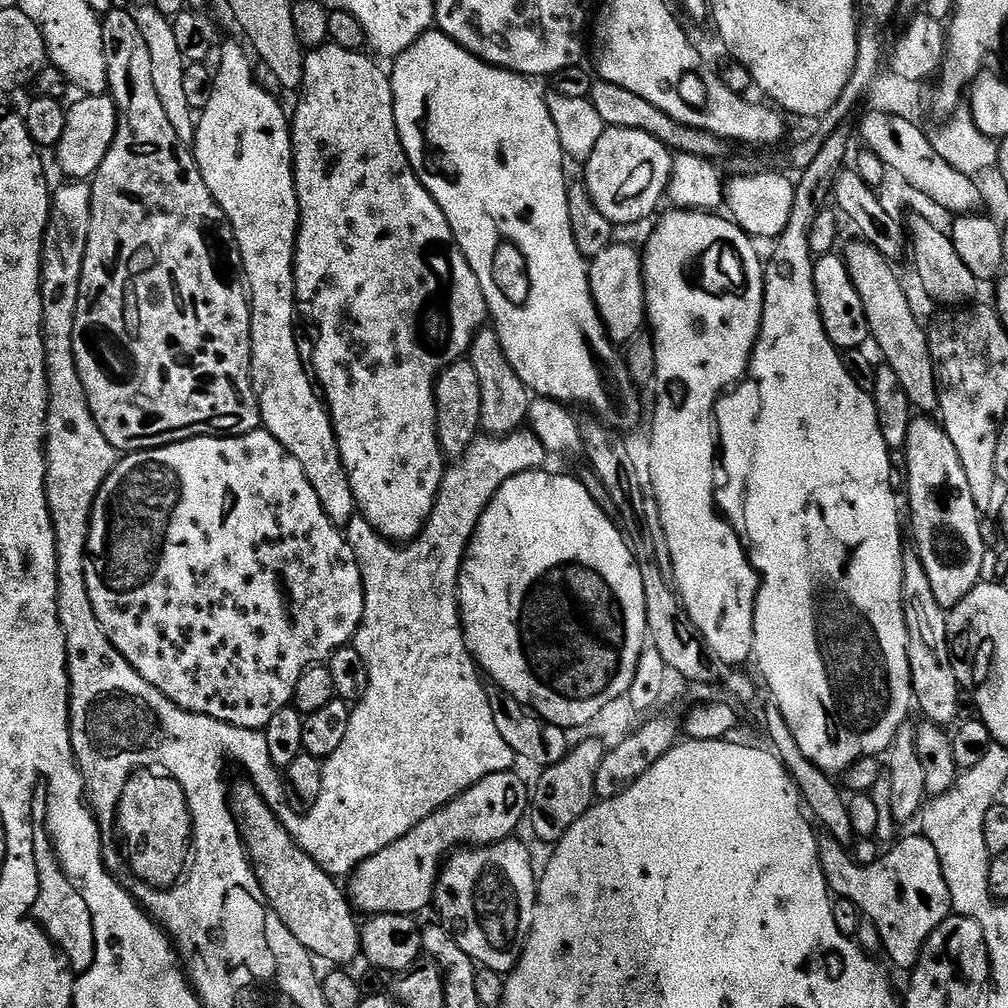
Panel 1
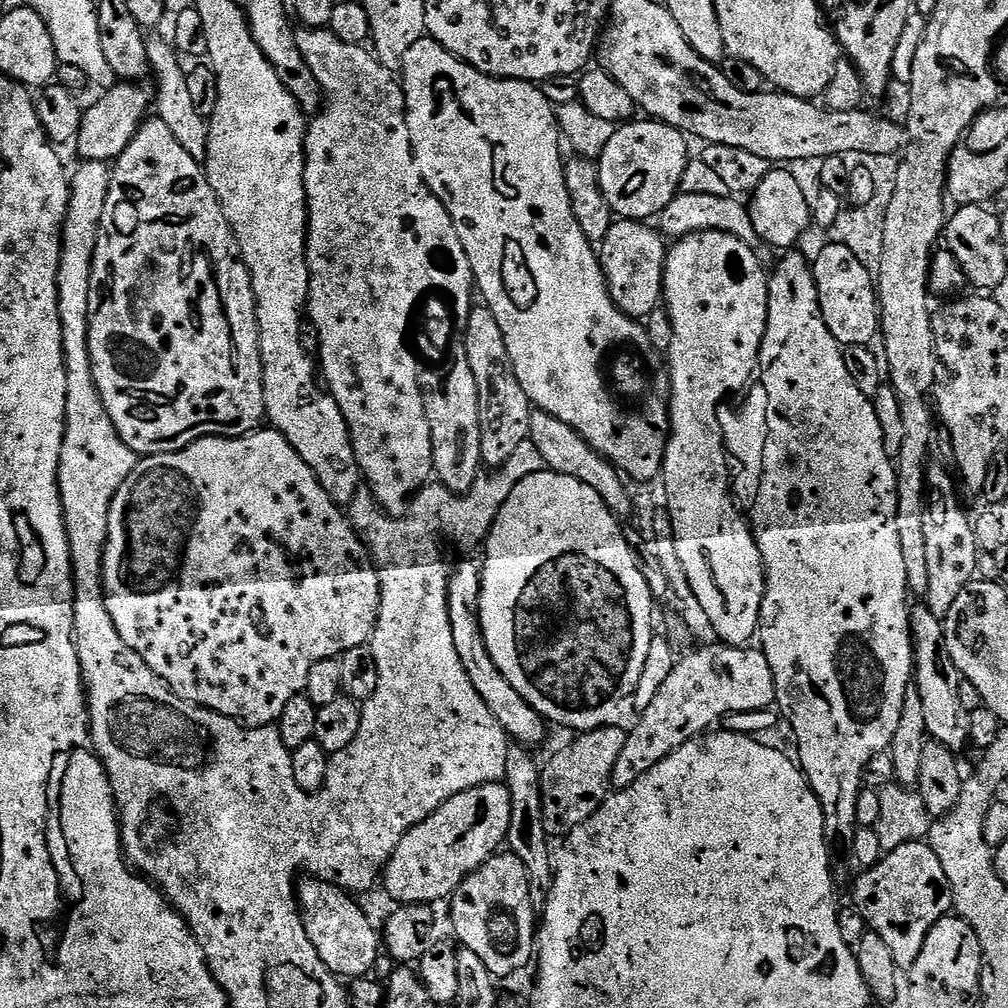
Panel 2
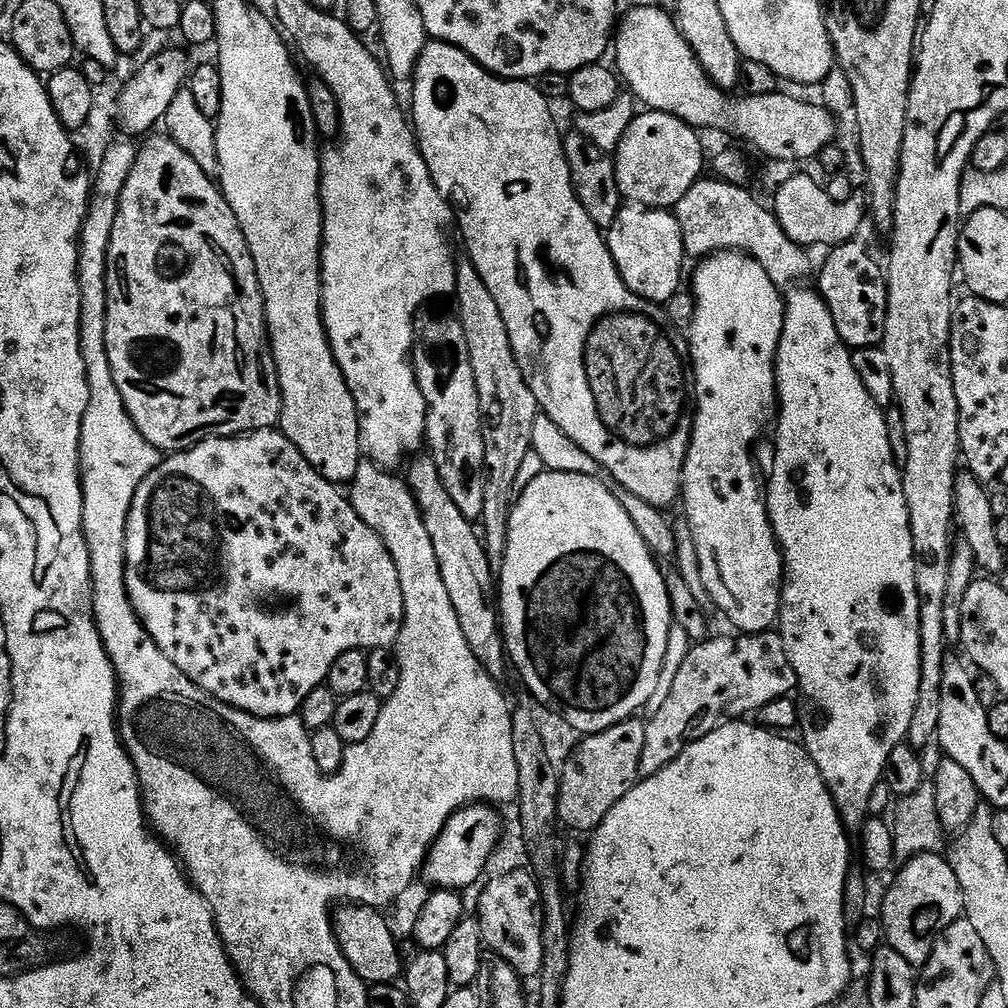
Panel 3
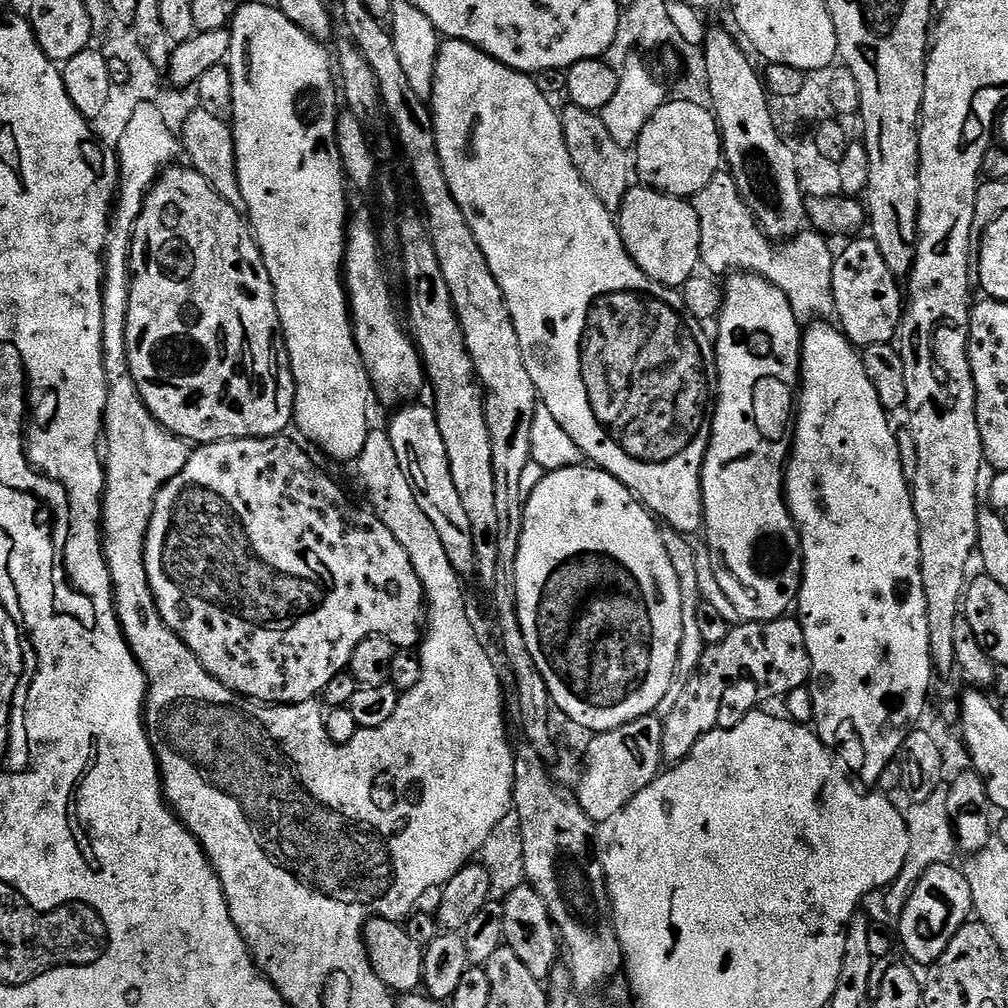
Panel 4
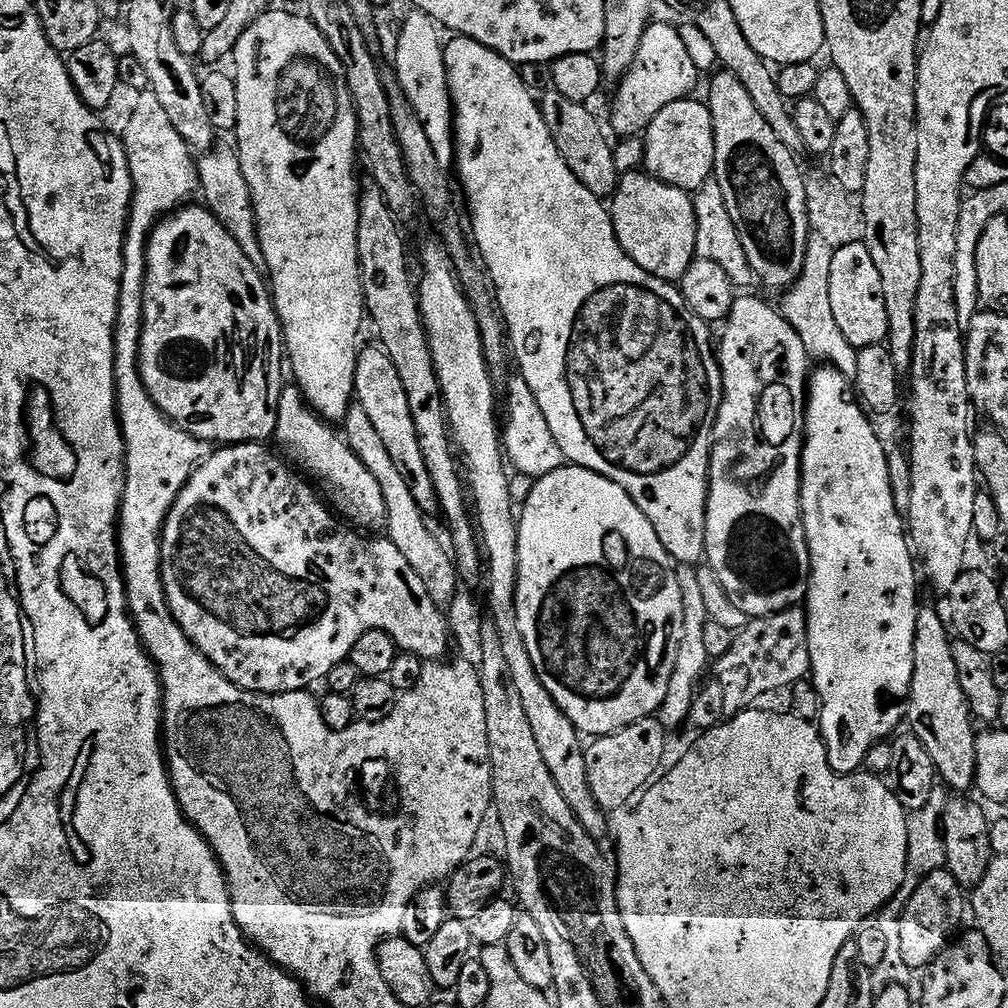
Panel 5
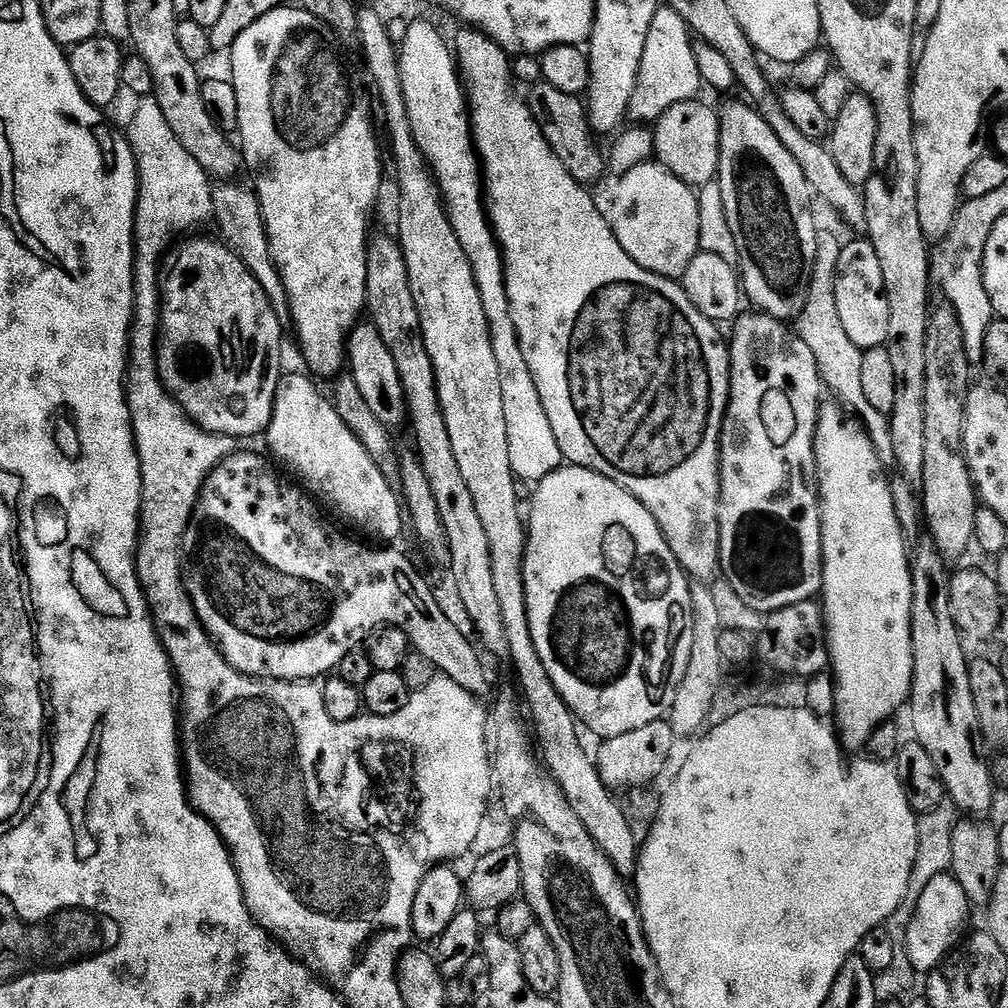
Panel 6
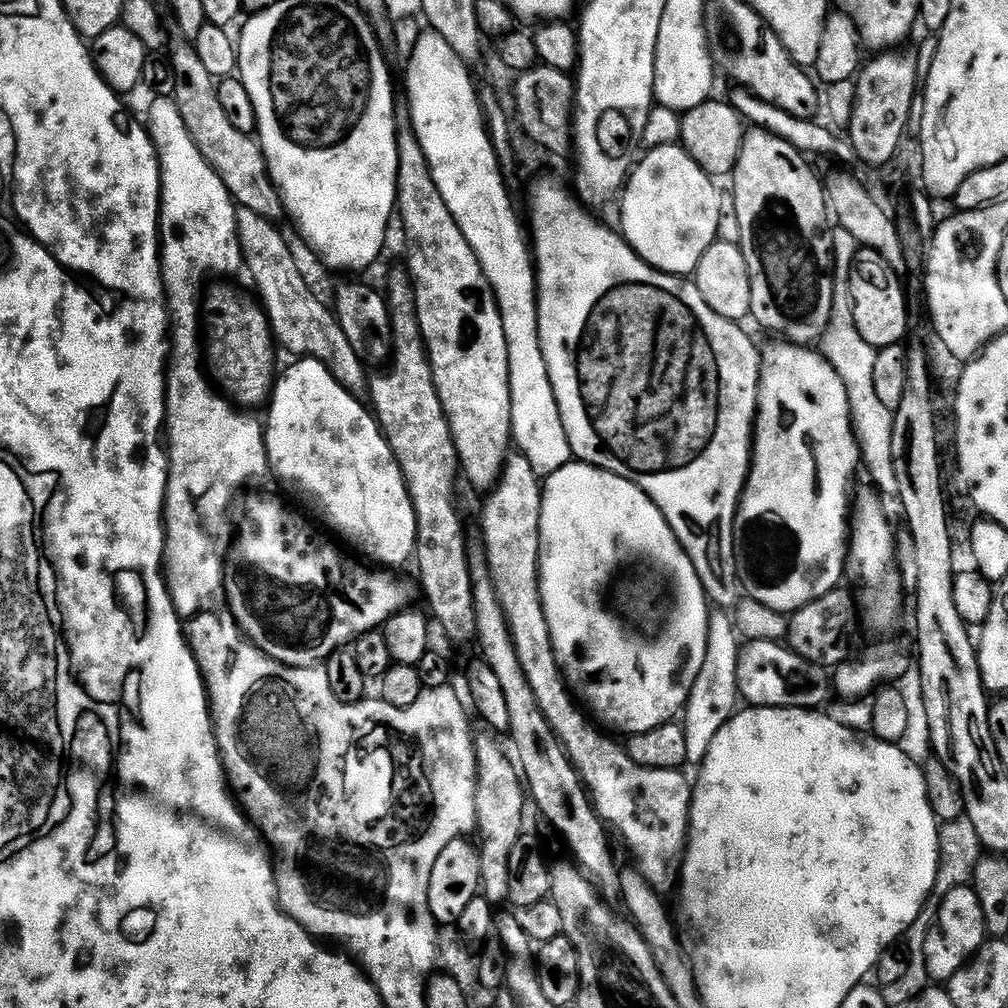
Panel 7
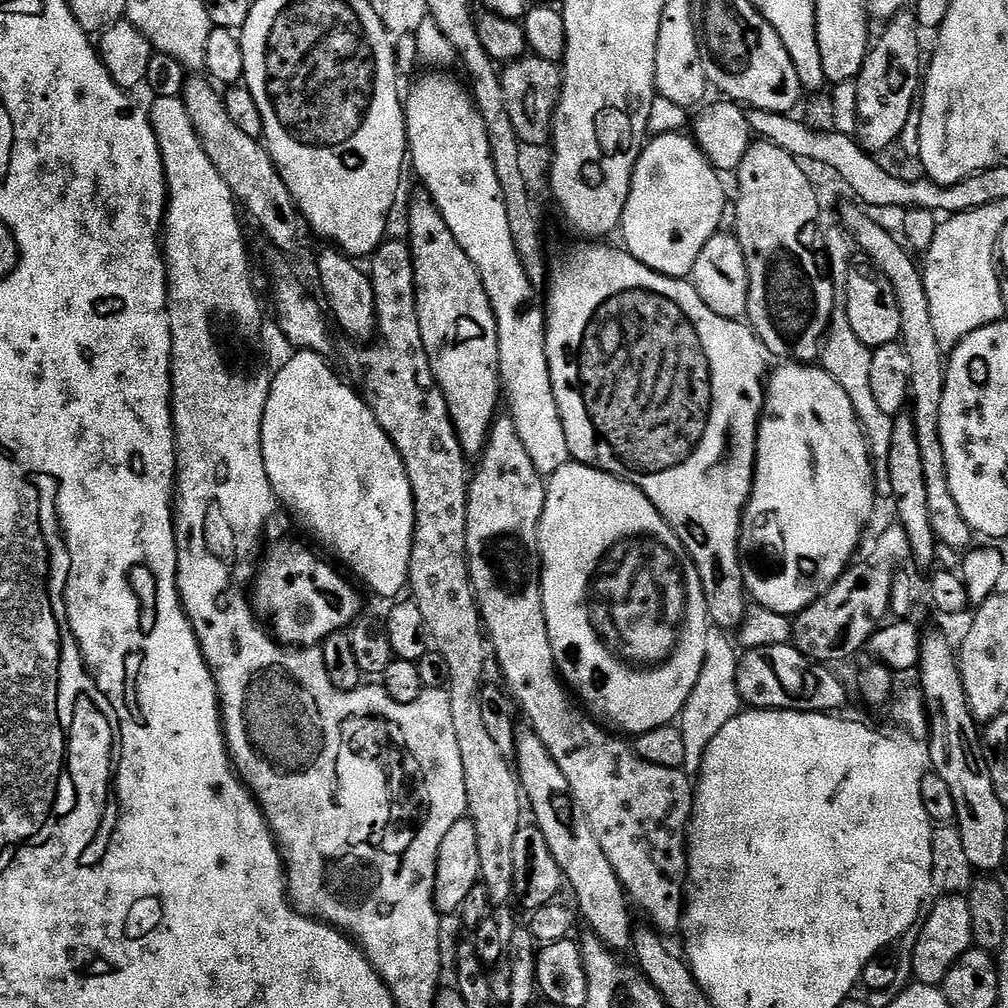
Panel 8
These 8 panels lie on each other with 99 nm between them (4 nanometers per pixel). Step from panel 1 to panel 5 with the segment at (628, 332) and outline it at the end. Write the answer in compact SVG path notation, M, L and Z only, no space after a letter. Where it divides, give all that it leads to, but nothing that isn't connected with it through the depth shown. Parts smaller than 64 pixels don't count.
M647 171L628 172L619 177L616 191L610 197L610 215L612 225L616 231L618 242L624 253L633 260L642 270L652 276L669 282L679 282L690 270L696 255L696 218L693 197L682 188L667 184L664 180L657 180Z

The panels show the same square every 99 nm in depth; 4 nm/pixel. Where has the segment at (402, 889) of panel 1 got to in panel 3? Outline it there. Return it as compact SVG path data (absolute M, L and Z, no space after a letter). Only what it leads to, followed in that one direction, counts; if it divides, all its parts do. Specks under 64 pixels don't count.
M473 804L454 813L446 822L442 834L432 844L422 869L423 879L428 879L436 890L463 890L485 875L489 861L502 839L502 816L495 807Z

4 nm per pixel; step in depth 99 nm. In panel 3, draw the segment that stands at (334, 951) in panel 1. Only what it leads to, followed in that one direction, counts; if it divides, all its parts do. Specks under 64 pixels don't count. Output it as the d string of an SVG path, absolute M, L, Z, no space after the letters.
M351 902L337 907L334 912L336 940L344 951L344 957L364 982L372 986L395 983L404 972L404 961L398 950L396 936L391 926L384 921L384 915L383 911Z

